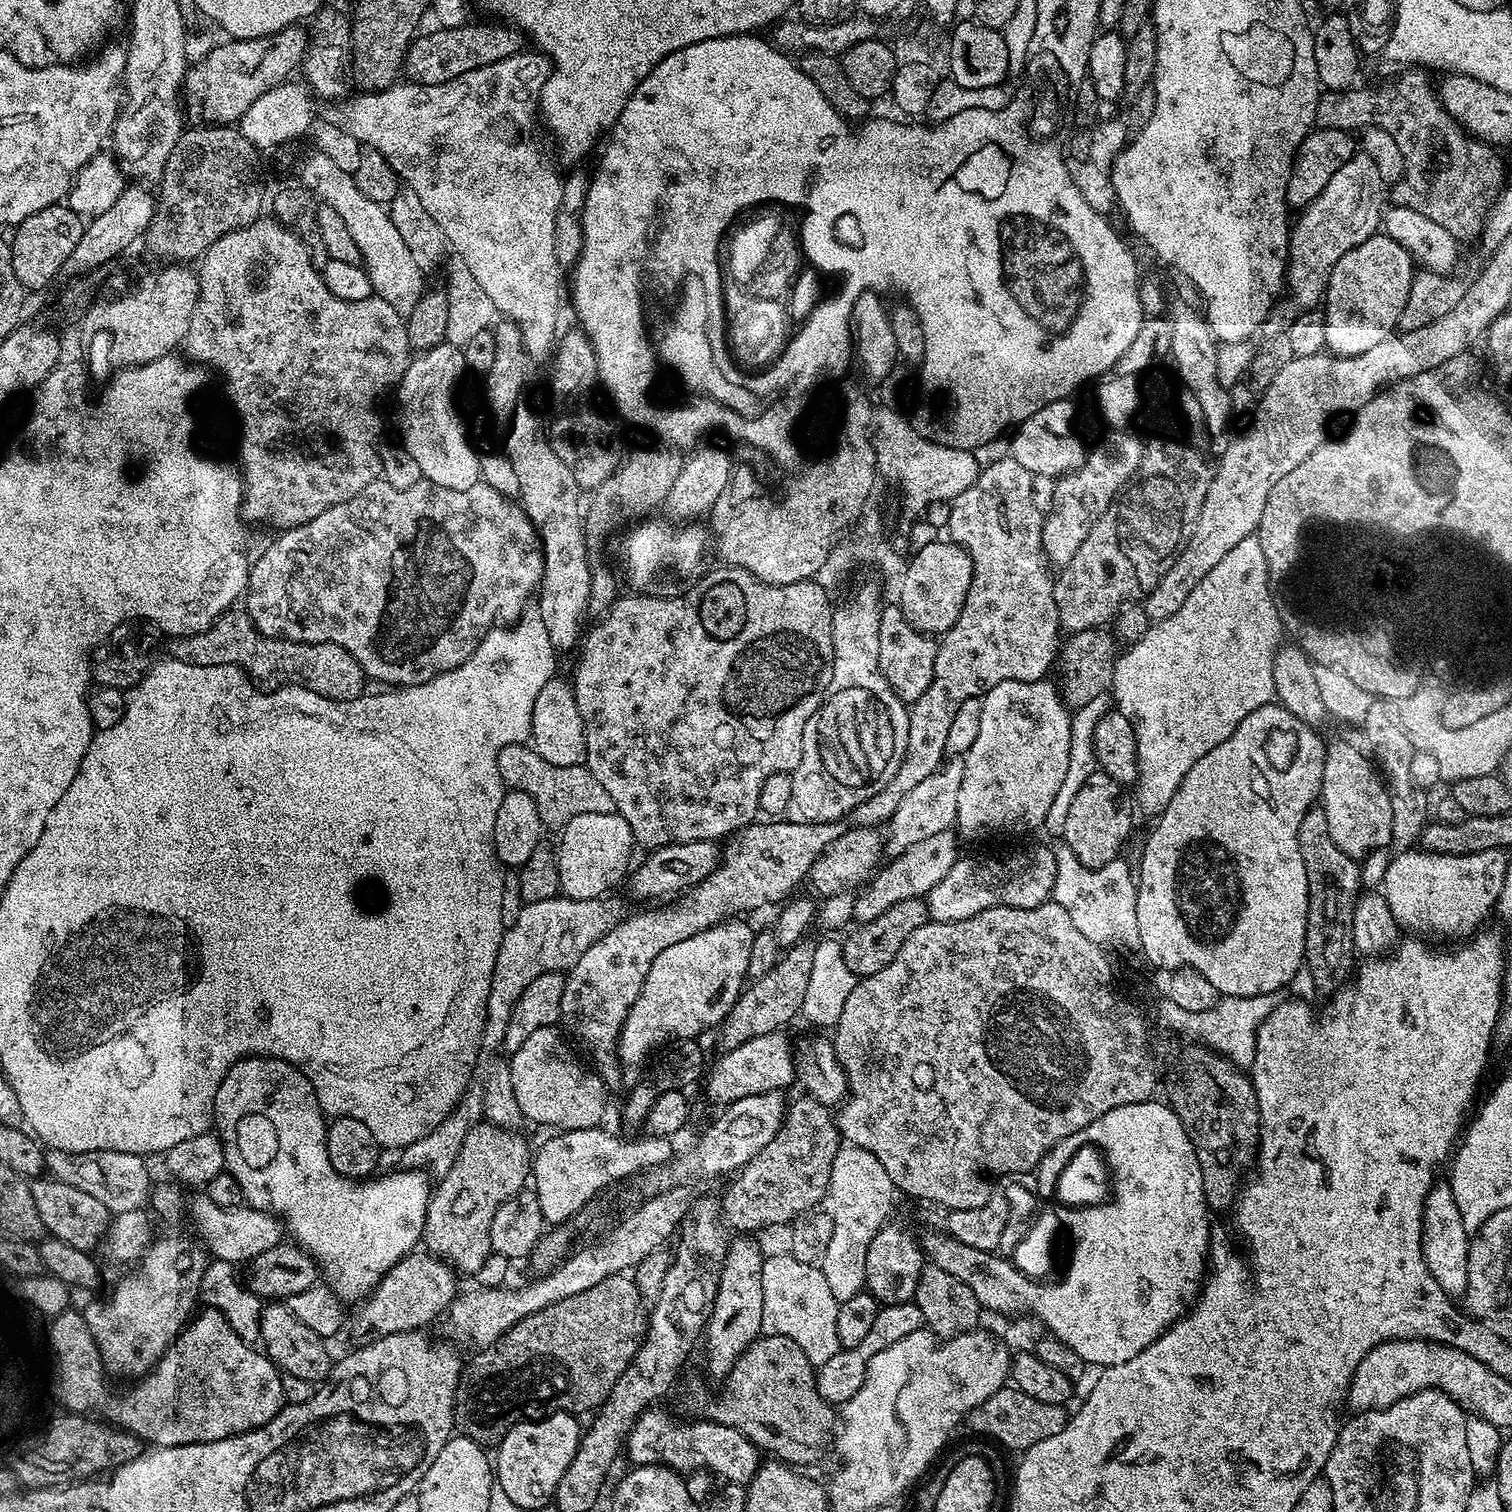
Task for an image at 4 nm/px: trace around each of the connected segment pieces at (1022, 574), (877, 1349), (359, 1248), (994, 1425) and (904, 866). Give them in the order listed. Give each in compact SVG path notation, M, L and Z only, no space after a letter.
M1011 458L996 460L993 464L985 463L977 480L949 503L946 532L955 544L961 544L970 554L974 566L970 590L966 594L962 614L958 614L958 622L954 622L954 626L950 626L950 630L939 637L932 684L926 694L922 694L922 698L915 700L909 707L910 734L898 774L894 774L885 788L861 799L858 807L850 813L853 825L861 828L885 825L892 819L894 810L898 810L898 802L902 802L902 798L906 798L914 786L919 786L924 779L930 778L930 774L939 770L946 759L946 737L950 734L954 713L958 706L962 706L962 702L966 702L966 698L983 697L984 693L998 686L998 682L1034 682L1045 679L1051 668L1053 671L1062 644L1062 629L1058 618L1058 602L1054 596L1054 572L1051 572L1053 569L1042 542L1045 513L1042 508L1040 512L1036 505L1036 488L1032 483L1032 472L1026 470L1022 462Z
M915 1302L883 1305L878 1318L874 1318L874 1327L867 1332L866 1338L862 1338L862 1342L858 1342L858 1346L841 1348L838 1354L834 1354L834 1358L830 1358L830 1362L819 1365L816 1372L818 1394L822 1394L822 1398L826 1398L828 1404L843 1406L847 1400L854 1398L854 1394L858 1394L872 1358L882 1354L882 1350L894 1346L894 1342L902 1342L902 1338L906 1338L906 1334L914 1334L924 1327L922 1310L918 1310Z
M248 1056L245 1060L240 1060L228 1071L226 1078L222 1078L222 1082L218 1086L218 1094L214 1098L212 1115L215 1131L224 1143L226 1170L238 1178L238 1184L242 1186L244 1191L245 1201L253 1208L263 1212L271 1212L272 1215L280 1217L285 1229L290 1233L291 1239L307 1251L325 1273L328 1271L326 1283L344 1302L350 1302L350 1300L363 1301L383 1279L384 1274L390 1271L403 1256L409 1255L415 1249L412 1248L415 1244L421 1243L430 1195L430 1184L428 1188L429 1173L423 1170L403 1170L404 1172L388 1172L385 1176L376 1174L371 1178L351 1180L349 1176L343 1176L341 1172L337 1172L330 1162L330 1154L326 1148L326 1134L328 1133L326 1113L321 1110L320 1099L316 1096L314 1086L301 1068L295 1068L290 1062L279 1060L273 1056Z
M1015 1386L999 1388L986 1402L982 1402L966 1417L966 1424L969 1424L981 1437L989 1436L1008 1448L1020 1448L1027 1450L1038 1442L1058 1434L1068 1424L1069 1409L1062 1404L1047 1404L1030 1398L1030 1394L1021 1392Z
M949 830L934 834L931 838L922 838L922 842L914 842L914 846L910 846L900 856L891 857L887 861L889 864L884 869L881 867L871 877L870 883L864 886L866 888L860 896L858 894L855 897L853 917L860 924L865 924L878 918L878 914L884 914L886 910L890 910L894 902L902 902L906 898L915 896L927 897L928 891L938 886L938 882L942 882L942 878L950 874L950 866L954 866L954 862L960 859L962 852L961 849L956 849L956 840L958 841L957 833Z

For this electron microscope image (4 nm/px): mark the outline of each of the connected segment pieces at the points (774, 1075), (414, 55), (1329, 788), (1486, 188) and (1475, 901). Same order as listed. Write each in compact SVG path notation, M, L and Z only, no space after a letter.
M783 1031L771 1032L765 1036L750 1038L750 1042L742 1042L742 1046L729 1052L720 1052L713 1064L711 1061L703 1077L705 1094L719 1106L727 1106L738 1098L750 1098L750 1094L784 1090L791 1080L797 1079L794 1044L784 1035Z
M465 22L460 28L437 27L436 32L429 36L417 35L404 54L403 67L406 72L408 68L412 75L409 77L419 78L429 84L441 84L458 78L458 74L466 74L466 70L502 62L502 58L510 58L525 47L526 40L520 29L504 22L492 23L496 24Z
M1344 740L1338 741L1333 748L1331 745L1326 752L1322 807L1330 826L1330 836L1338 842L1340 850L1353 858L1361 858L1379 848L1387 849L1392 842L1394 814L1391 813L1391 794L1377 765L1373 764Z
M1404 70L1401 76L1388 80L1375 92L1372 88L1353 86L1347 92L1321 91L1316 103L1316 124L1327 125L1336 122L1339 116L1372 116L1371 123L1377 128L1386 130L1398 142L1398 150L1402 150L1404 159L1404 176L1391 185L1391 203L1409 207L1426 215L1439 226L1444 226L1458 242L1475 241L1484 229L1484 219L1492 203L1500 195L1505 183L1504 164L1493 145L1469 136L1460 123L1440 103L1437 89L1428 85L1427 71Z
M1425 848L1397 852L1392 856L1384 872L1382 895L1390 906L1397 923L1420 932L1428 932L1448 938L1471 937L1483 924L1490 910L1497 907L1505 884L1506 868L1510 858L1505 849L1491 848L1473 854L1456 854L1454 852L1434 852Z

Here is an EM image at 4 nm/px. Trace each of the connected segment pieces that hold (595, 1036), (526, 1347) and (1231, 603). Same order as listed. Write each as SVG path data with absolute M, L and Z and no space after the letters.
M787 818L779 819L773 824L753 822L740 829L723 845L720 865L708 877L693 885L690 890L677 895L671 902L661 903L664 904L661 908L636 912L633 916L632 913L625 915L620 923L615 924L602 938L598 938L598 942L594 942L594 946L590 946L590 950L586 950L582 958L578 958L573 968L568 969L564 976L560 1011L563 1027L568 1027L572 1031L571 1039L577 1045L580 1043L592 1055L594 1071L609 1089L620 1084L620 1031L626 1014L630 1014L630 1006L634 1006L642 990L642 982L646 982L646 974L650 974L650 965L654 963L654 958L658 958L658 954L662 954L666 946L674 946L674 942L686 942L686 938L721 923L729 914L744 914L747 908L764 908L767 904L779 905L787 901L793 895L792 888L800 880L805 881L809 877L814 862L818 862L820 855L846 831L845 825L840 822L799 824L790 822Z
M628 1274L602 1278L598 1286L590 1286L590 1290L582 1290L582 1294L570 1294L570 1298L562 1298L526 1318L522 1318L514 1325L503 1340L488 1345L487 1348L477 1351L476 1357L472 1361L463 1365L460 1374L460 1384L456 1388L456 1407L454 1409L454 1428L461 1437L468 1437L476 1444L483 1446L499 1446L504 1435L512 1429L515 1424L520 1424L529 1418L543 1418L551 1416L553 1412L570 1412L581 1414L580 1412L591 1413L604 1403L605 1398L614 1390L614 1382L622 1378L622 1370L630 1366L634 1354L644 1341L644 1333L648 1331L648 1312L646 1311L645 1301L642 1299L633 1277Z
M1250 535L1242 538L1242 542L1238 542L1222 558L1222 562L1218 562L1218 566L1214 566L1214 570L1210 570L1210 574L1206 574L1206 578L1202 578L1202 582L1198 582L1198 586L1194 586L1194 590L1190 590L1190 598L1186 598L1186 602L1182 602L1181 608L1175 614L1170 614L1170 618L1162 618L1149 623L1148 629L1142 633L1139 640L1125 647L1128 649L1125 652L1123 649L1117 655L1110 696L1115 707L1122 714L1126 714L1126 718L1134 726L1136 761L1140 767L1140 771L1136 774L1134 791L1136 791L1136 800L1140 803L1141 810L1152 816L1151 818L1159 817L1160 813L1166 810L1166 806L1170 806L1170 798L1174 798L1178 786L1182 786L1182 778L1186 778L1186 774L1190 774L1190 766L1194 766L1194 762L1198 762L1198 758L1202 758L1202 754L1210 754L1210 750L1214 750L1214 746L1218 746L1218 742L1226 742L1226 738L1230 738L1230 734L1234 734L1234 730L1238 730L1238 722L1242 722L1242 718L1246 718L1246 714L1254 714L1254 710L1276 700L1274 658L1282 646L1280 632L1282 633L1282 621L1280 613L1276 610L1276 603L1272 600L1272 589L1268 586L1266 554L1262 554L1262 546L1255 535Z

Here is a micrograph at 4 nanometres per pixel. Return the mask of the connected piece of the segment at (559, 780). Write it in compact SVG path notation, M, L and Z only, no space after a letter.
M521 742L500 749L498 770L511 791L525 792L534 798L534 806L538 806L538 818L545 829L560 830L578 814L610 814L616 811L614 798L610 798L610 793L604 789L602 782L598 782L598 778L594 778L594 774L590 774L587 766L583 763L556 766L546 762L527 743Z

